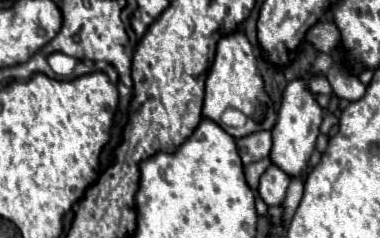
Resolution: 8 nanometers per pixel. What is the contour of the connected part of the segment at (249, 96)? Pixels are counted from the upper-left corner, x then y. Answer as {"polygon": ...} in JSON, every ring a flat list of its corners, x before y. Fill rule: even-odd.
{"polygon":[[242,30,220,38,218,46,216,46,216,58,212,64,212,70,208,74,206,80,206,98,204,98,204,108,202,108,202,116,216,122,218,126,222,126,230,136,234,138,244,138,248,134,260,132,260,130,272,130,276,124,277,113,271,103,270,98,264,92,264,80,258,74,258,62,254,56,254,48,248,42,248,38,244,36],[226,108,236,108,240,110,248,122,242,128,228,128,226,124,220,122,220,116]]}

